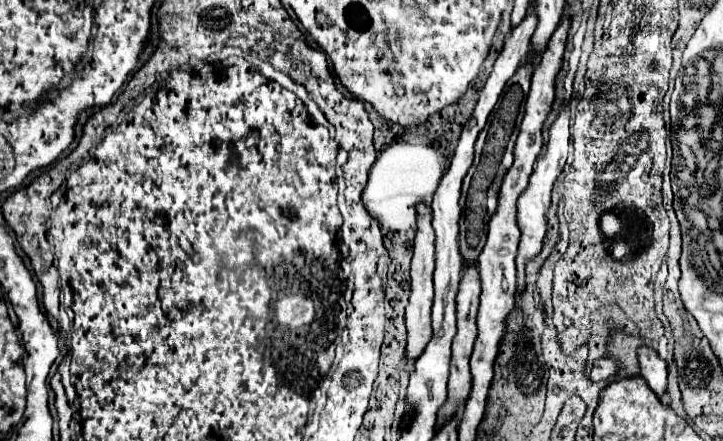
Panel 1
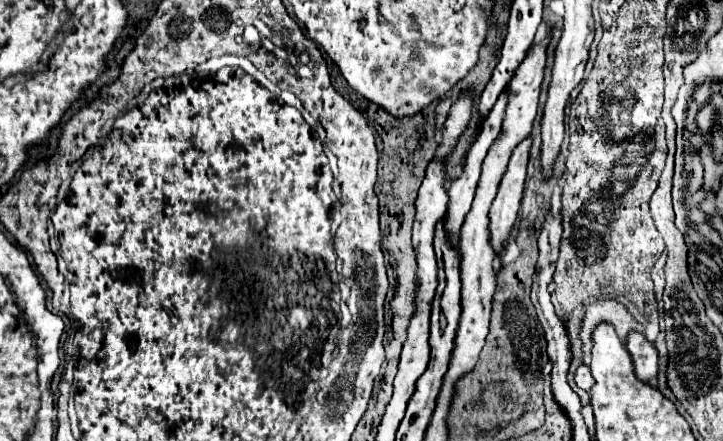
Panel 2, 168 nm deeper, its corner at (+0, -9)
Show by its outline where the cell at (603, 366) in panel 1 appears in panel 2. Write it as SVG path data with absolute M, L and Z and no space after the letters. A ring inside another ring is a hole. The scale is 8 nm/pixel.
M580 365L578 371L576 371L576 375L574 375L574 381L576 381L576 385L578 385L580 389L584 389L584 391L592 389L594 377L590 375L590 367L588 367L588 365Z

